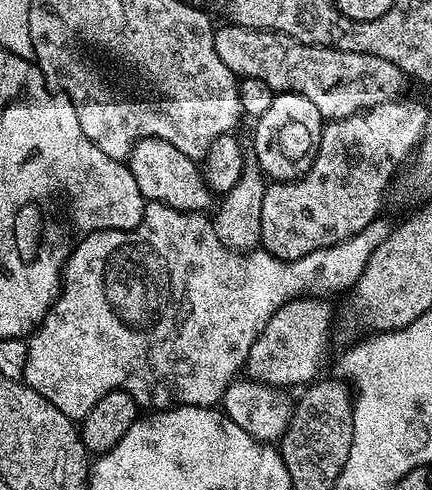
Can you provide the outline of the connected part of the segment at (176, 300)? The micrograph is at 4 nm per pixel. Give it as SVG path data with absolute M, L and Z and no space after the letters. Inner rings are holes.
M148 203L143 210L143 219L138 221L135 227L91 232L72 248L71 256L63 265L63 283L59 297L55 299L55 304L47 317L39 323L39 327L27 340L27 357L22 383L32 388L37 394L41 394L53 406L57 406L61 414L65 414L76 422L83 421L89 414L89 410L93 410L93 406L97 406L97 402L105 398L105 394L109 394L114 388L120 388L122 392L130 394L143 410L162 410L180 404L198 408L218 405L223 399L225 390L231 385L231 381L244 371L249 358L249 350L253 350L253 342L259 337L261 330L265 330L269 318L273 318L273 314L277 314L277 310L289 301L300 299L304 294L310 293L307 291L318 280L321 287L328 288L331 292L343 292L346 288L347 291L354 289L369 258L373 258L373 252L377 250L377 246L381 246L392 231L392 225L387 225L383 218L377 218L372 224L365 226L365 230L341 241L340 244L334 244L331 248L313 250L313 254L305 254L305 258L278 260L275 256L269 255L266 250L255 250L250 254L232 252L221 242L221 238L217 238L214 223L206 215L197 212L179 212L164 204Z

